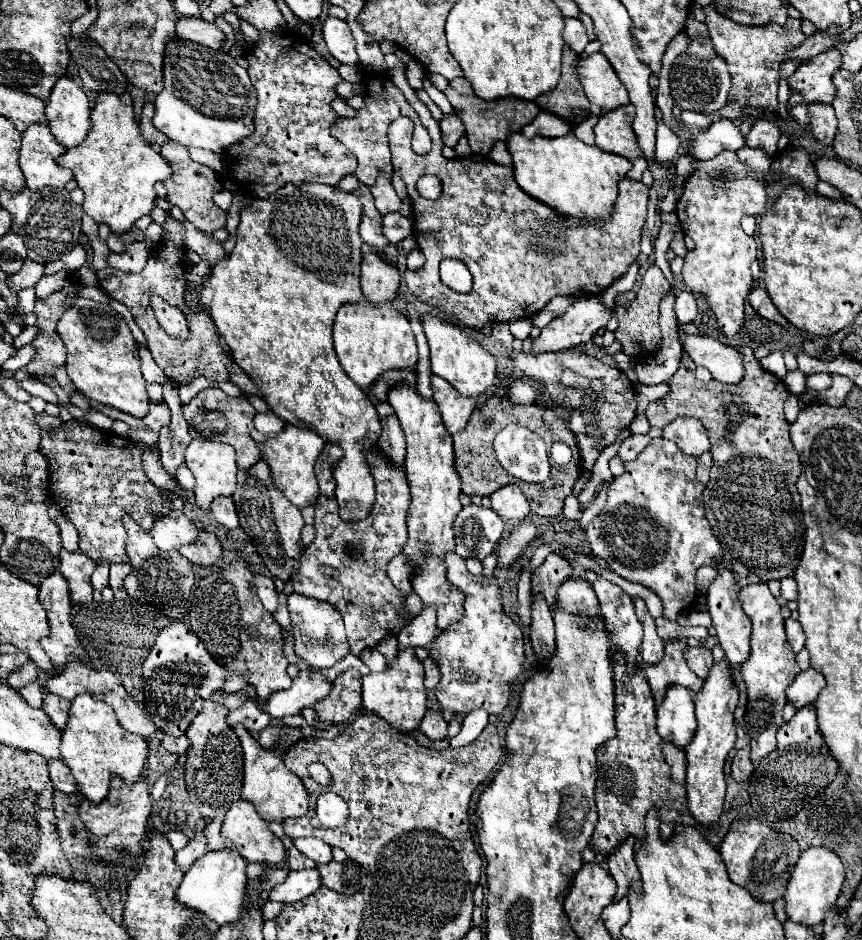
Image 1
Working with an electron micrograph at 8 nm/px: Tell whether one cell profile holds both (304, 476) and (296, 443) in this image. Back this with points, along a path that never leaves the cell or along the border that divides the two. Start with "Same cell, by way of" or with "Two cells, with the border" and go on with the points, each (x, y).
Same cell, by way of (296, 460)

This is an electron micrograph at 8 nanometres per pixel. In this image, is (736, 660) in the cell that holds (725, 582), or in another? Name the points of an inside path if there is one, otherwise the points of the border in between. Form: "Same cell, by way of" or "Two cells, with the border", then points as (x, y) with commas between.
Same cell, by way of (731, 613), (730, 646)

